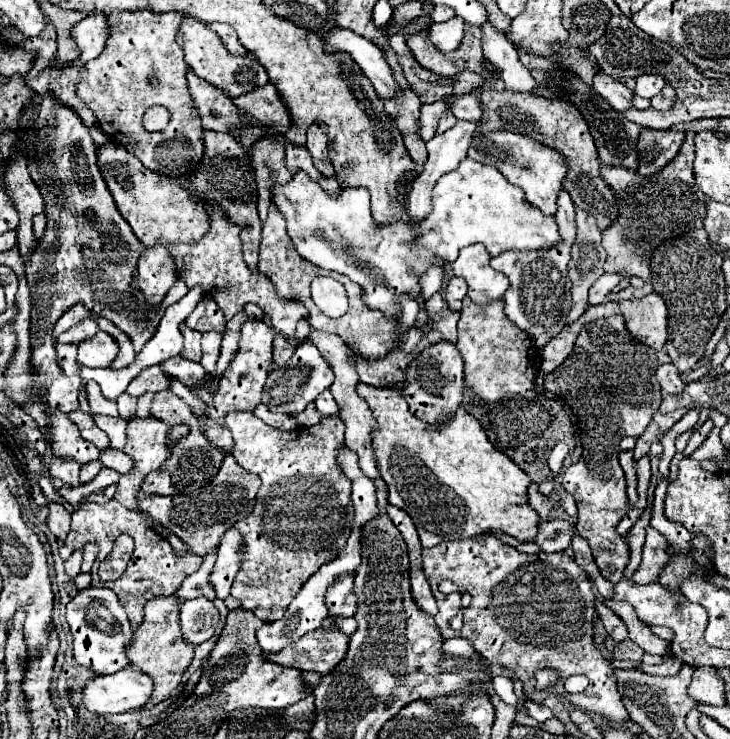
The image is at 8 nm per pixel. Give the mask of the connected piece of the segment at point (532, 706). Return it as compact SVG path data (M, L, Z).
M526 701L524 705L528 709L528 715L534 717L536 721L548 721L548 719L554 717L554 713L546 705L538 705L538 703L532 703L532 701Z

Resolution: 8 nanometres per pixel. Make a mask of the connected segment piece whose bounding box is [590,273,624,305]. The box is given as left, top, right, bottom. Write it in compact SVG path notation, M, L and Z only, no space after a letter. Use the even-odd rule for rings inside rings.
M604 273L592 287L590 287L590 305L598 305L606 299L606 295L622 281L624 277L618 273Z

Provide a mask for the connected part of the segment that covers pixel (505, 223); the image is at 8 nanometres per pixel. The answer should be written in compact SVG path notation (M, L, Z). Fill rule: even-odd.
M466 157L454 171L444 173L436 183L436 193L432 195L434 211L428 215L418 229L408 225L408 219L396 221L392 225L378 225L370 215L370 197L362 189L344 189L338 197L338 217L336 217L336 201L326 197L322 187L314 183L304 171L298 171L286 185L276 185L272 189L274 205L288 219L288 231L298 247L298 253L304 255L310 263L320 265L328 271L338 271L348 275L350 281L358 283L364 289L364 303L372 309L380 309L386 315L398 317L398 295L410 293L418 297L418 273L426 269L426 263L434 263L434 259L442 259L444 263L452 263L458 251L472 243L484 243L490 255L500 255L504 251L524 251L524 249L550 249L562 241L558 233L558 225L554 215L546 217L540 209L532 207L524 199L524 191L512 185L500 171L494 167L482 165L478 161L470 161ZM414 267L416 275L410 275L406 269Z

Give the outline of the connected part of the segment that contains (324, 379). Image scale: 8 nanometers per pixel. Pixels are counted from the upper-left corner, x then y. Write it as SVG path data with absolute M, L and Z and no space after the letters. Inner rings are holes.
M304 341L296 347L294 355L288 359L288 363L284 367L278 367L274 371L270 371L266 387L262 391L262 403L270 407L270 411L278 411L278 413L286 413L286 415L298 415L300 411L306 409L306 405L310 401L316 399L316 395L330 387L334 381L334 373L330 363L320 355L318 347L314 347L312 341Z

